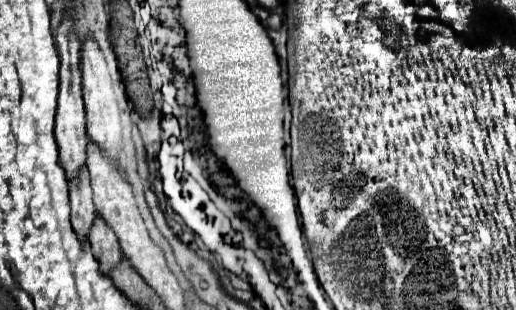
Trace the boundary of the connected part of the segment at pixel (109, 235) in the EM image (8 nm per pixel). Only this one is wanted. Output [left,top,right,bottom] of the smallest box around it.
[88,217,122,275]

